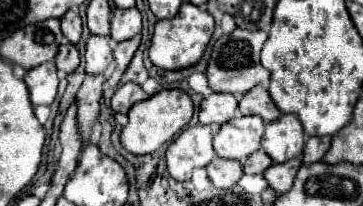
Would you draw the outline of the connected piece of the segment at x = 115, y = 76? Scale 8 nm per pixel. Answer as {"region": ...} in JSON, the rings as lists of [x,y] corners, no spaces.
{"region":[[[136,35],[134,39],[128,39],[128,41],[122,41],[122,43],[116,45],[116,49],[114,49],[116,71],[114,71],[114,73],[110,75],[110,79],[108,79],[108,83],[110,83],[112,87],[116,87],[116,85],[120,83],[120,77],[122,77],[124,71],[128,69],[130,61],[132,61],[136,49],[138,49],[138,45],[140,45],[140,35]]]}

